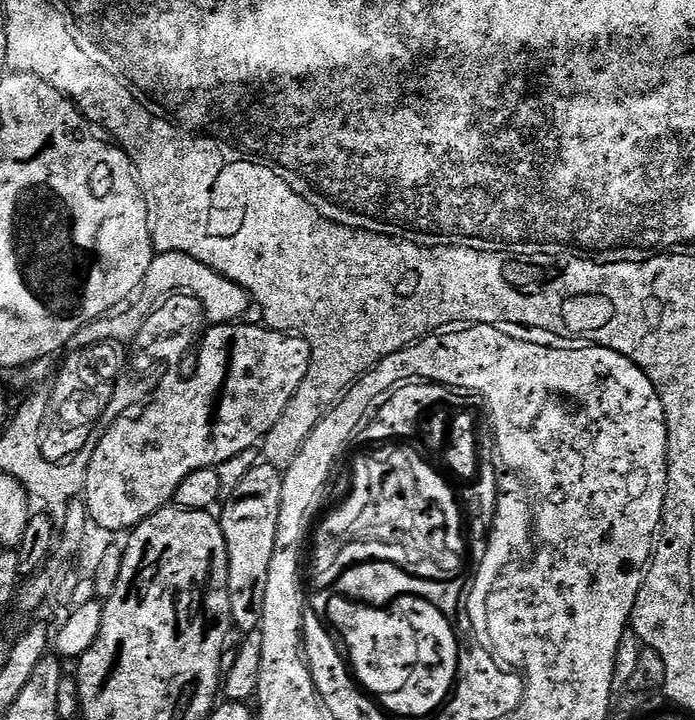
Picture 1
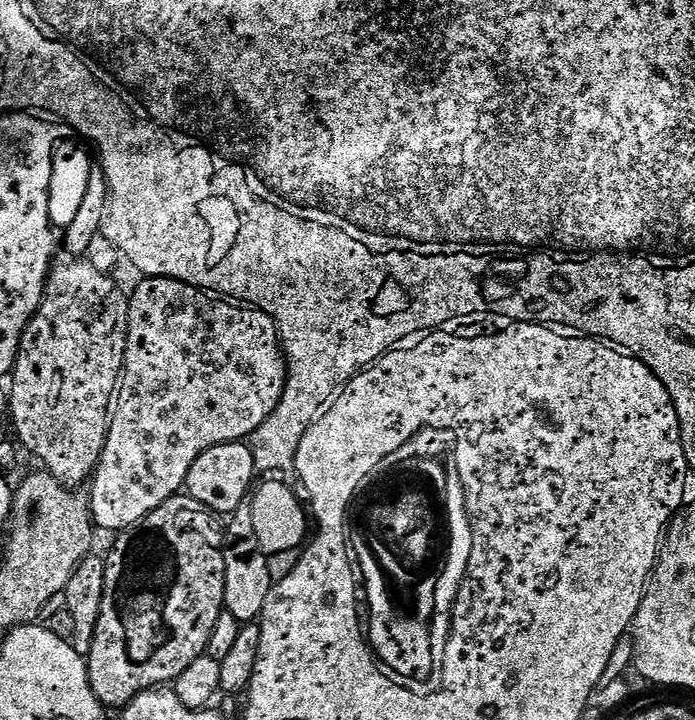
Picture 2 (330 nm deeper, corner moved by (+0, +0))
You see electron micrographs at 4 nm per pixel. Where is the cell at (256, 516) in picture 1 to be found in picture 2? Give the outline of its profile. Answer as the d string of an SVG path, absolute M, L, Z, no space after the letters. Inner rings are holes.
M241 506L231 517L232 525L227 532L224 549L224 607L239 622L259 621L262 610L266 606L266 598L274 583L269 557L259 551L258 539L254 536L251 526L249 509ZM240 532L240 533L239 533ZM232 535L232 537L230 536ZM237 535L237 536L236 536Z

